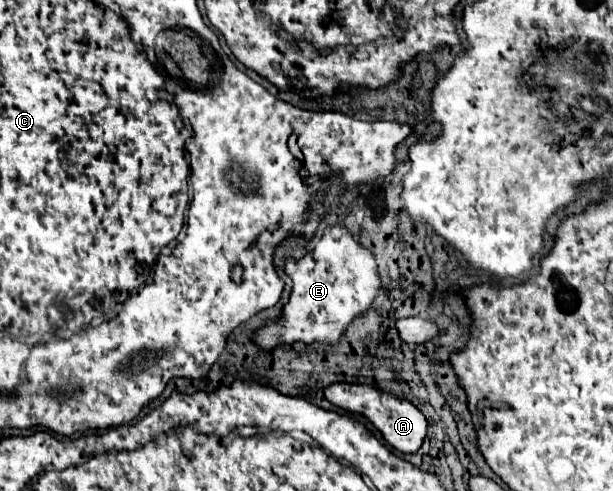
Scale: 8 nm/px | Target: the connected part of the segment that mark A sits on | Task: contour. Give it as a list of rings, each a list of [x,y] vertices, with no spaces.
[[[345,382],[327,386],[325,398],[343,410],[363,414],[365,418],[369,418],[375,424],[375,428],[383,434],[383,438],[399,452],[405,452],[405,454],[417,452],[423,444],[423,438],[427,434],[427,420],[421,414],[421,410],[417,410],[407,398],[383,392],[371,384],[345,384]]]

